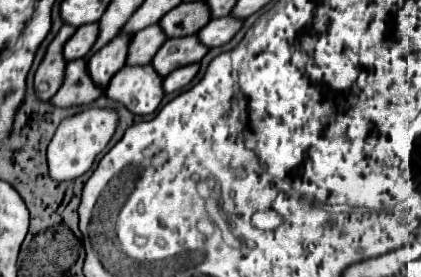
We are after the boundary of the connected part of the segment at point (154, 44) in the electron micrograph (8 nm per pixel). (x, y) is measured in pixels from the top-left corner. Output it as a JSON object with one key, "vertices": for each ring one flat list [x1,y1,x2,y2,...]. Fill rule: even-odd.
{"vertices":[[158,23,154,27,146,27,138,31,132,41,130,41,130,51,128,51,128,65,146,65,150,59,156,55,158,47,166,41,166,35,162,35,162,29]]}

